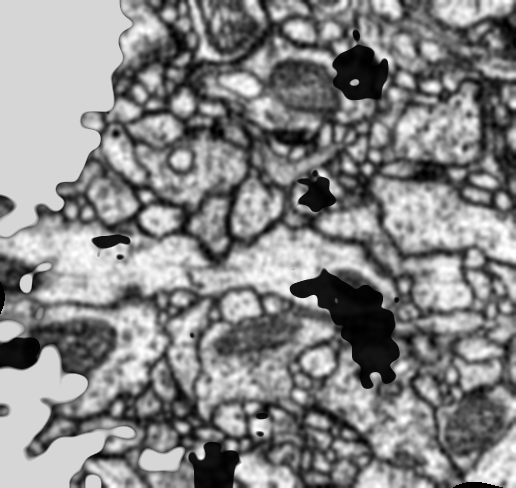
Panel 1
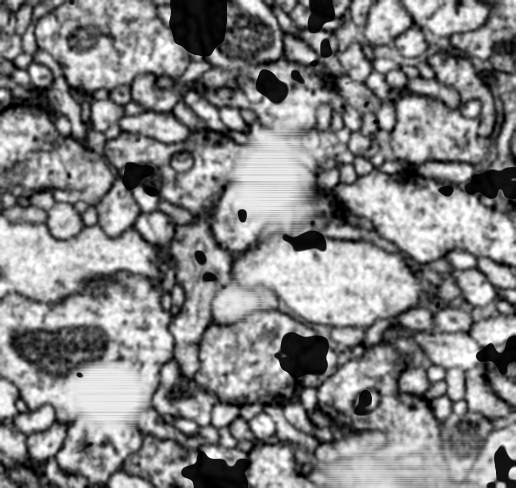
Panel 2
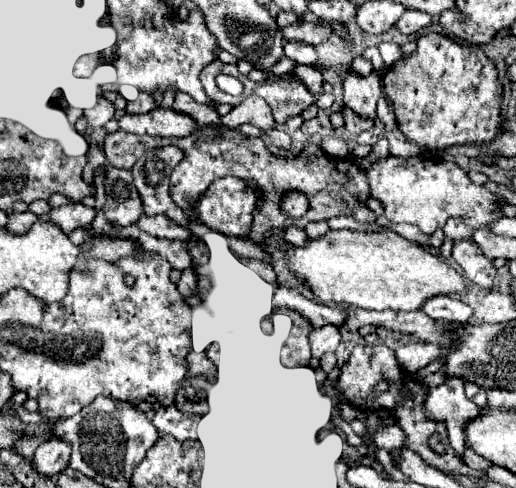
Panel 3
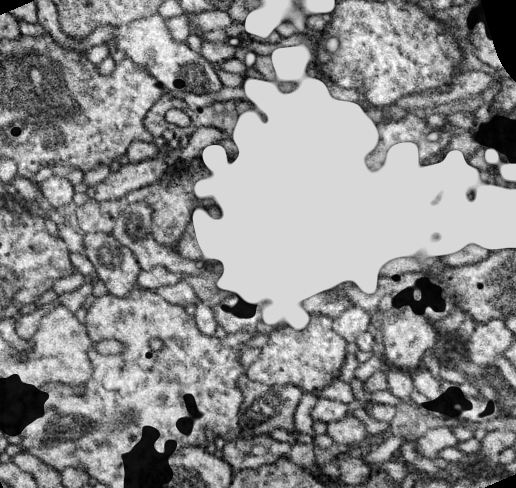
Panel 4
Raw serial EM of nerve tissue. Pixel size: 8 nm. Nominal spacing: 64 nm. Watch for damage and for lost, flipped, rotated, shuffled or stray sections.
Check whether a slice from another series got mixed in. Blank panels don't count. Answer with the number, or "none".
none

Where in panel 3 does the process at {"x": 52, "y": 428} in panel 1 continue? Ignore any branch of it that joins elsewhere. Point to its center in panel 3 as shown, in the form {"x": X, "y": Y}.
{"x": 50, "y": 459}

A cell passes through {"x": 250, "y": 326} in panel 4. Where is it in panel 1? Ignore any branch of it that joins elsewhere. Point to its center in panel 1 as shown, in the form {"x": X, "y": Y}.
{"x": 236, "y": 305}

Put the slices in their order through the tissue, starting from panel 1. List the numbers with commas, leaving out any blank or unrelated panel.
1, 2, 3, 4

